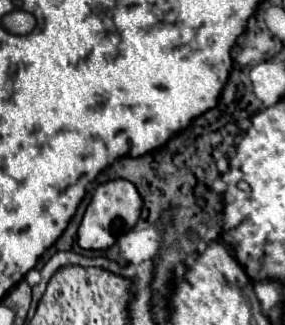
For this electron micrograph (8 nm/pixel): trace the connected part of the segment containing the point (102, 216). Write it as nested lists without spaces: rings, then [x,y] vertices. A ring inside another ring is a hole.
[[[125,179],[101,183],[95,189],[91,203],[87,205],[87,211],[85,211],[83,221],[79,225],[79,231],[77,231],[79,247],[81,249],[107,249],[107,247],[111,247],[117,241],[117,237],[121,237],[121,233],[129,233],[135,227],[139,213],[141,213],[141,205],[143,205],[143,201],[141,201],[133,183],[129,183]]]

